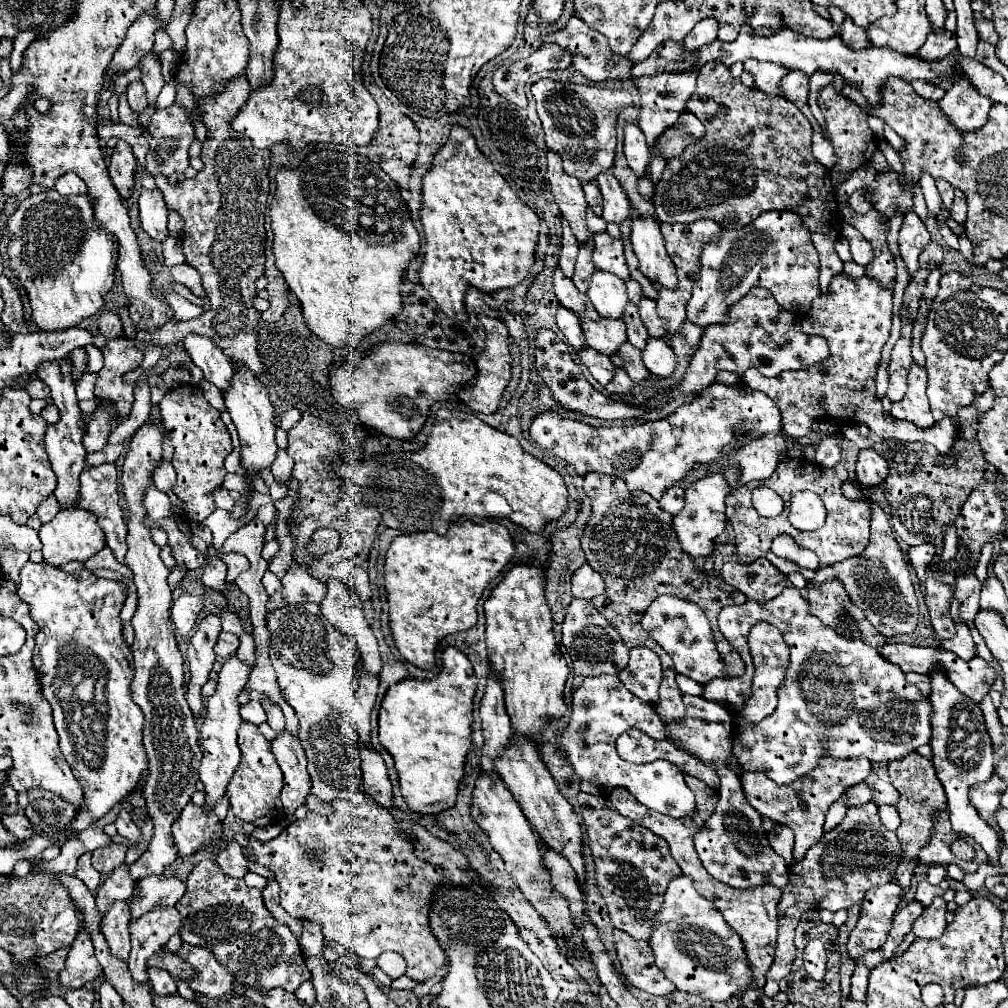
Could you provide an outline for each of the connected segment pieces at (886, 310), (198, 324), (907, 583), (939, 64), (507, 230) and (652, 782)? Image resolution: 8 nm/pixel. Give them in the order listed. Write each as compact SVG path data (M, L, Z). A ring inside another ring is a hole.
M843 271L839 276L835 276L835 280L831 280L831 296L815 298L815 304L811 306L811 310L803 315L801 326L803 332L807 332L807 334L817 334L817 336L827 338L829 348L831 348L831 356L827 360L823 360L821 364L817 364L809 370L789 372L787 376L785 376L785 372L781 372L775 378L767 378L761 372L757 372L755 368L751 368L743 374L743 380L749 388L765 392L779 406L779 410L783 412L783 428L787 428L789 436L793 436L793 438L809 436L815 422L821 422L825 418L837 418L851 426L867 424L871 432L875 432L877 436L881 436L885 440L889 440L889 438L895 438L901 442L919 442L921 440L921 442L933 444L941 454L947 454L951 450L951 446L957 438L957 428L951 418L943 418L941 422L935 422L931 428L919 428L907 420L899 420L891 414L885 414L881 400L875 394L875 376L877 376L877 368L879 368L879 360L881 360L881 348L889 340L889 332L891 332L891 290L879 288L879 284L875 284L875 280L871 280L867 276L863 276L861 280L849 280Z
M245 76L231 78L229 82L223 84L221 92L215 96L203 96L199 100L201 106L201 120L207 128L207 138L203 140L203 148L199 158L203 160L203 170L193 178L185 180L181 186L167 186L159 188L163 192L163 200L167 202L169 208L175 208L179 216L185 220L185 228L181 234L183 242L183 254L185 262L193 266L201 274L201 284L203 290L207 292L207 298L211 300L211 308L199 316L199 320L189 320L189 322L167 322L159 332L137 332L137 338L143 342L155 342L155 344L169 344L183 340L189 334L197 336L207 336L211 338L221 352L235 364L247 366L257 378L263 374L263 364L257 354L257 322L259 322L259 312L253 308L251 298L257 294L253 282L263 274L263 264L265 264L265 228L263 228L263 216L265 216L265 204L267 204L267 194L269 194L269 150L257 150L251 146L251 140L243 136L235 136L227 124L235 110L245 104L247 96L251 92L251 86Z
M873 504L871 510L873 510L871 540L869 540L869 546L865 548L865 552L861 556L837 562L833 566L819 568L813 582L823 582L833 576L843 580L847 594L851 596L851 600L855 600L855 604L859 604L859 608L863 608L867 620L883 636L893 638L893 636L909 634L917 628L919 606L917 606L917 596L915 596L915 588L913 588L913 580L911 580L911 572L909 572L911 566L905 560L905 554L901 552L901 548L895 540L887 514L877 504Z
M743 24L737 36L737 40L733 42L723 42L723 40L715 40L695 52L691 52L691 56L695 56L693 62L689 60L677 60L677 68L703 68L707 62L721 62L725 66L731 66L735 62L745 62L749 58L755 60L763 60L763 62L775 62L779 66L785 66L789 70L803 70L805 74L813 74L815 70L827 70L827 72L839 72L847 84L859 88L859 92L873 104L879 102L879 88L887 82L889 76L897 76L905 82L913 82L917 78L931 82L935 76L949 76L951 78L951 66L955 66L959 62L959 52L955 50L947 60L933 60L933 62L925 62L921 58L915 56L899 56L899 52L891 50L891 48L861 48L861 50L853 50L847 48L839 36L833 36L829 40L815 40L815 38L805 38L803 34L793 32L791 28L783 28L773 36L751 36L751 26Z
M453 126L445 146L433 156L431 170L423 176L421 186L421 224L425 230L425 254L419 270L419 282L429 290L439 308L457 320L467 320L465 314L465 290L475 286L481 292L495 292L501 288L517 286L529 272L535 260L535 246L539 236L537 214L523 204L507 180L493 168L491 160L477 148L473 134L463 126Z
M617 674L587 676L583 686L571 694L571 720L557 732L557 750L565 754L569 766L581 780L581 792L607 796L611 788L627 788L649 810L681 818L693 812L695 798L685 784L685 774L667 760L655 760L651 764L629 764L617 750L615 740L629 728L639 728L656 740L665 739L663 724L655 710L643 700L635 698L619 680Z

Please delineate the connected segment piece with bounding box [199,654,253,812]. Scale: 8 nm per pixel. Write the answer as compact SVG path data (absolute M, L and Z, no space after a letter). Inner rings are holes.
M237 654L229 656L221 670L219 670L219 680L217 680L217 690L213 696L207 698L207 706L205 706L205 722L201 726L201 752L203 752L203 760L199 766L199 776L201 782L205 784L205 810L213 812L217 800L221 800L225 796L225 790L241 762L241 752L237 746L237 730L239 724L243 722L239 716L239 694L245 688L249 674L251 674L253 666L243 662L241 658L237 658Z

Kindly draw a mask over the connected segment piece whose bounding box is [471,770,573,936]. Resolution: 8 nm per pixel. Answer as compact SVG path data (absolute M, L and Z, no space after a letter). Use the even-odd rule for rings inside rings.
M483 770L479 772L475 780L475 790L473 790L471 814L473 814L473 820L479 824L479 828L483 828L483 832L489 836L491 846L495 848L497 844L497 852L501 854L507 872L513 876L515 884L525 894L525 898L547 920L547 924L557 936L569 936L573 930L569 904L567 900L563 900L563 896L557 896L557 892L551 888L547 880L547 870L541 864L541 856L537 848L537 834L529 826L529 820L525 818L519 802L507 790L501 778L497 778L495 774L487 774Z

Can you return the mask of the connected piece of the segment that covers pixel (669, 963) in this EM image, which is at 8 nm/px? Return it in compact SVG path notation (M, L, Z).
M681 874L669 882L661 910L655 914L655 920L653 920L649 946L655 954L657 968L677 986L677 990L697 994L703 1000L723 1002L723 1000L729 1000L731 996L741 996L753 982L753 974L747 964L747 956L745 956L739 934L725 922L721 912L695 890L693 880L689 876Z

